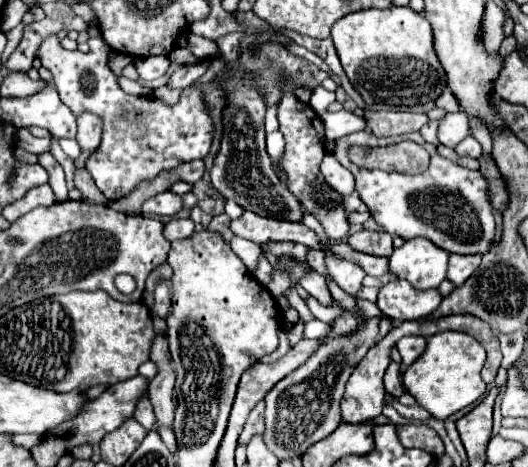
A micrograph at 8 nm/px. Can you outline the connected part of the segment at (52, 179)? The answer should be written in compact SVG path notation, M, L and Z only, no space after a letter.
M49 152L39 154L39 164L49 172L49 186L53 188L57 200L59 202L67 200L67 186L65 186L65 174L63 174L61 164Z

